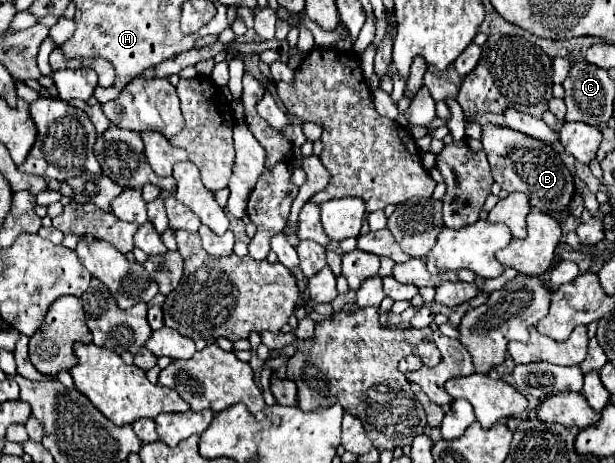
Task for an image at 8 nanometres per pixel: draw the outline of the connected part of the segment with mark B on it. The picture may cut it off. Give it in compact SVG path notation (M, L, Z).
M492 123L482 127L480 141L486 151L488 163L492 167L492 177L506 193L514 193L514 191L526 193L530 205L540 209L542 213L558 211L570 203L576 191L574 177L572 171L562 161L562 155L550 143L532 139L526 133L518 133L510 127L500 127Z

